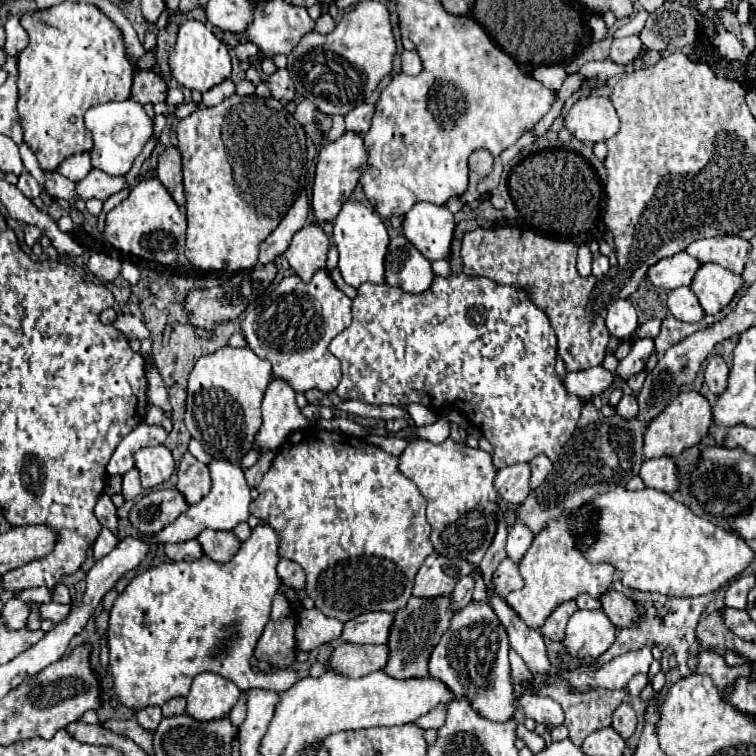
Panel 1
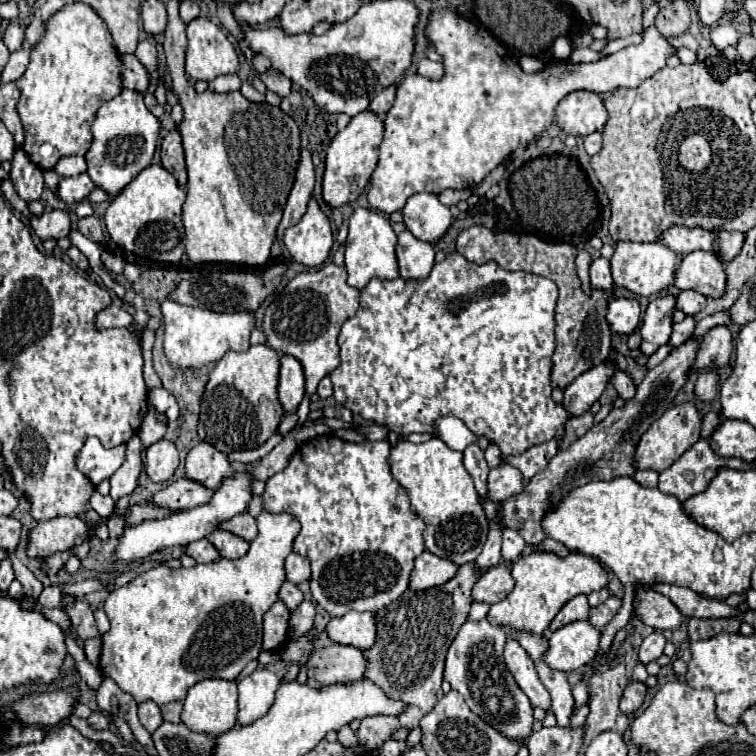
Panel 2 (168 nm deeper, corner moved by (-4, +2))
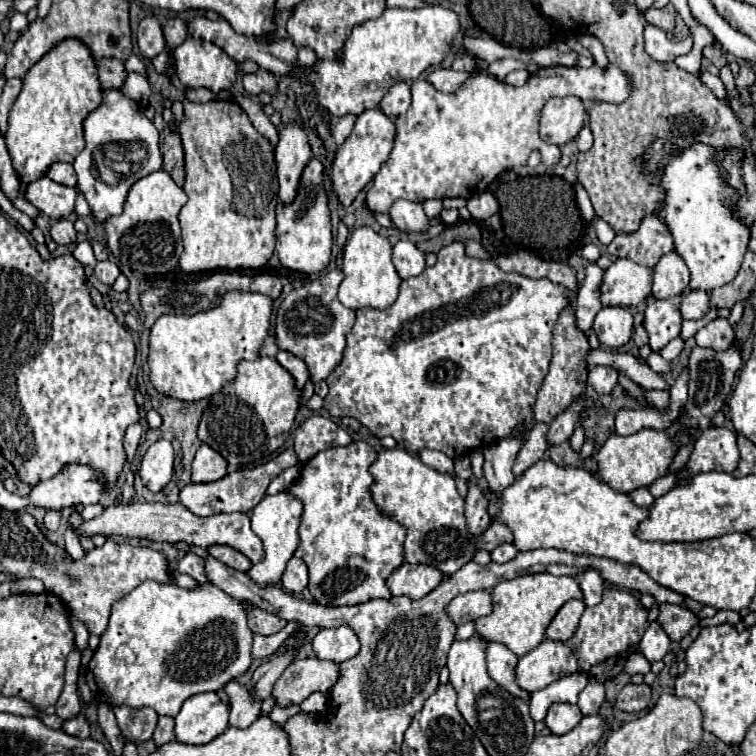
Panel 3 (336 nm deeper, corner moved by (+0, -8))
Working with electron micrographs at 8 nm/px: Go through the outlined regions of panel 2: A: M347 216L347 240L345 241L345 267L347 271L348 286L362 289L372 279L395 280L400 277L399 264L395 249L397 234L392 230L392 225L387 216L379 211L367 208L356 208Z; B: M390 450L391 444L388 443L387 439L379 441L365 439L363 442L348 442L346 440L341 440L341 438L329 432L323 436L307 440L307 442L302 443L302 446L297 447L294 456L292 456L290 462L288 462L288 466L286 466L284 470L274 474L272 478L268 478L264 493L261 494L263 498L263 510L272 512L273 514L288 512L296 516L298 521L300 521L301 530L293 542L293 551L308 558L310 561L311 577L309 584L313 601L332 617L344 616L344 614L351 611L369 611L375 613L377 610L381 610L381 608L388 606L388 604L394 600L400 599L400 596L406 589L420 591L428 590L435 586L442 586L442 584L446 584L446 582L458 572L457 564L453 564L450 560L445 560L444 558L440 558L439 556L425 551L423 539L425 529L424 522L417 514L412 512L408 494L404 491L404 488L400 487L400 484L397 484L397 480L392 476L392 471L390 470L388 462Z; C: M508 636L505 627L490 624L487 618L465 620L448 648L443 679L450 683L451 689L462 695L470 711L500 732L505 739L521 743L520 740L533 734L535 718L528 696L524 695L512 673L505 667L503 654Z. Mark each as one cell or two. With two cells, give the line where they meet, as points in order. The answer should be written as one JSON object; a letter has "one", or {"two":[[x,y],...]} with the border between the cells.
{"A":"one","B":{"two":[[425,551],[422,551],[413,560],[411,572],[408,576],[409,588]]},"C":"one"}

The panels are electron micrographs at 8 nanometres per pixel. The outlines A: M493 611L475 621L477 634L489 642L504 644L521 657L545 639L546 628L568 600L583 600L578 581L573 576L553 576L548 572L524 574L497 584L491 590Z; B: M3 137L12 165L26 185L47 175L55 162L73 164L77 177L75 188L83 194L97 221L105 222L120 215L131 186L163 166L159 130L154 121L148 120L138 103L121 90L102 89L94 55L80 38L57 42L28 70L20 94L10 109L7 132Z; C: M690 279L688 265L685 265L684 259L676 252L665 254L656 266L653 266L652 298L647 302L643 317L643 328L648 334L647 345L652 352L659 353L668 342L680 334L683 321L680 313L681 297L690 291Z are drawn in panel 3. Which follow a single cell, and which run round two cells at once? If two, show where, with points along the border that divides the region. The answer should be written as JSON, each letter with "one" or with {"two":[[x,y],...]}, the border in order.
{"A":"one","B":{"two":[[103,90],[100,104],[83,120],[84,146],[76,155],[73,163]]},"C":{"two":[[681,296],[676,294],[671,297],[652,298]]}}

